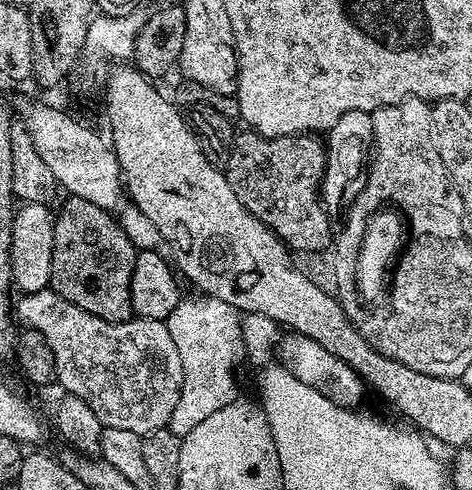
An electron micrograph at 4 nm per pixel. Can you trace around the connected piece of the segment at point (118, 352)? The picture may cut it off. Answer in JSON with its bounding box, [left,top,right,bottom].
[16,289,184,436]

